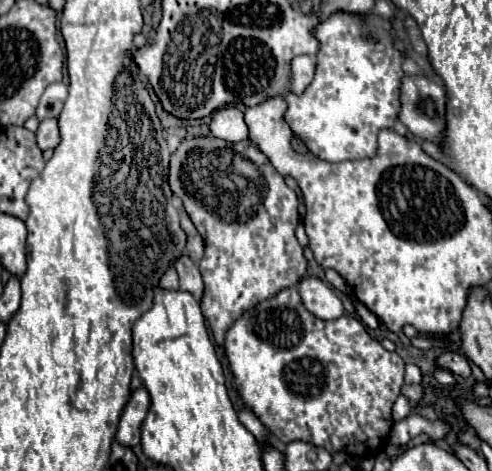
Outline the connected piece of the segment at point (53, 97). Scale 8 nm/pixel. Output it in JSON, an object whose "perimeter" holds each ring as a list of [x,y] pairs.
{"perimeter":[[[51,83],[39,99],[39,105],[37,105],[37,111],[35,111],[37,119],[43,121],[47,117],[57,117],[61,113],[65,99],[67,99],[65,83]]]}

